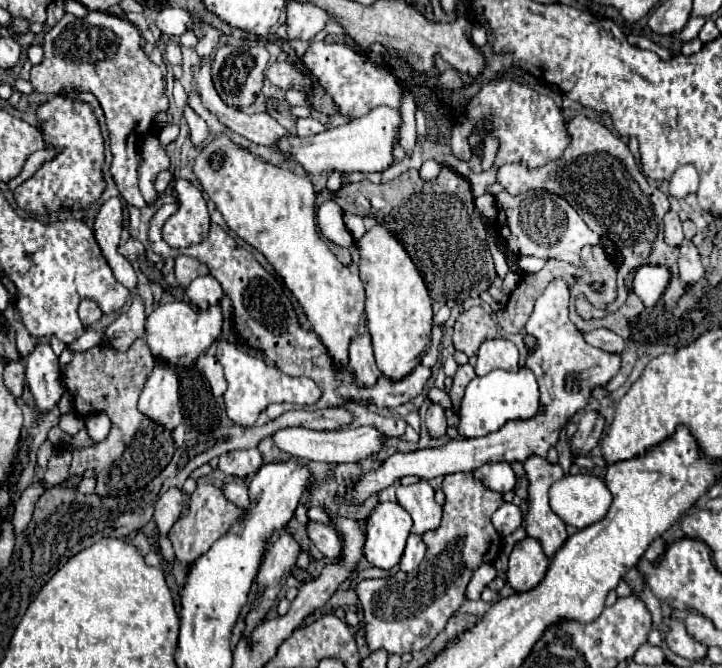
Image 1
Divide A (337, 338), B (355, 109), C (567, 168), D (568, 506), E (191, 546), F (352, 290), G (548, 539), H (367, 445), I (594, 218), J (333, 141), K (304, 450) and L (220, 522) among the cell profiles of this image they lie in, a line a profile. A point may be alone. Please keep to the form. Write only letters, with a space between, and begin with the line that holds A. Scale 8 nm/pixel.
A F
B
C I
D
E L
G
H K
J

